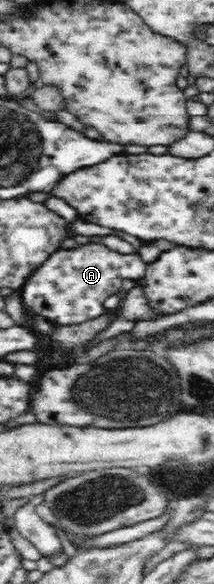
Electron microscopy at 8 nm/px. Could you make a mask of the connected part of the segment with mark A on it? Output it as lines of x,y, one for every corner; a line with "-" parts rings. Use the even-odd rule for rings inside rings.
86,244
82,248
58,250
48,262
28,278
21,291
24,307
44,316
54,326
83,324
106,314
105,300
122,288
124,279
144,278
147,264
137,253
122,254
104,244

